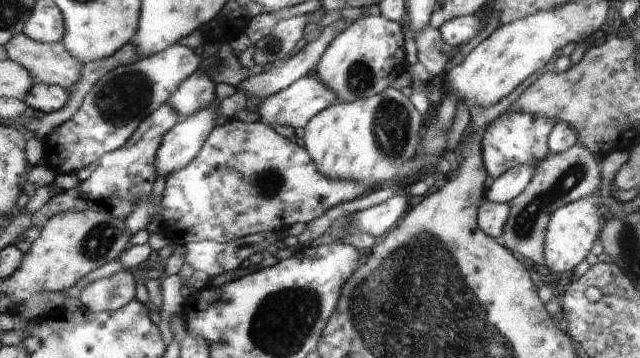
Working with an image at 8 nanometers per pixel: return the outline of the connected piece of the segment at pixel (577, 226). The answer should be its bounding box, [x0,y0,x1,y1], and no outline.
[545,191,604,273]

